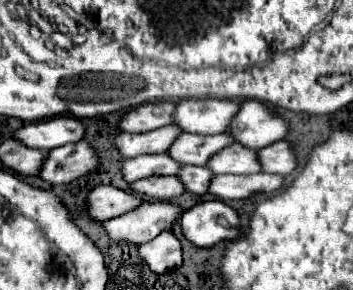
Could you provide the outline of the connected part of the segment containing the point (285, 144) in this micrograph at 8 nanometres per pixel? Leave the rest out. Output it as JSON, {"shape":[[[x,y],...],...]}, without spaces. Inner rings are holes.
{"shape":[[[280,140],[272,146],[266,146],[258,152],[262,162],[262,170],[270,174],[290,174],[298,166],[298,158],[294,152],[294,144],[288,140]]]}

